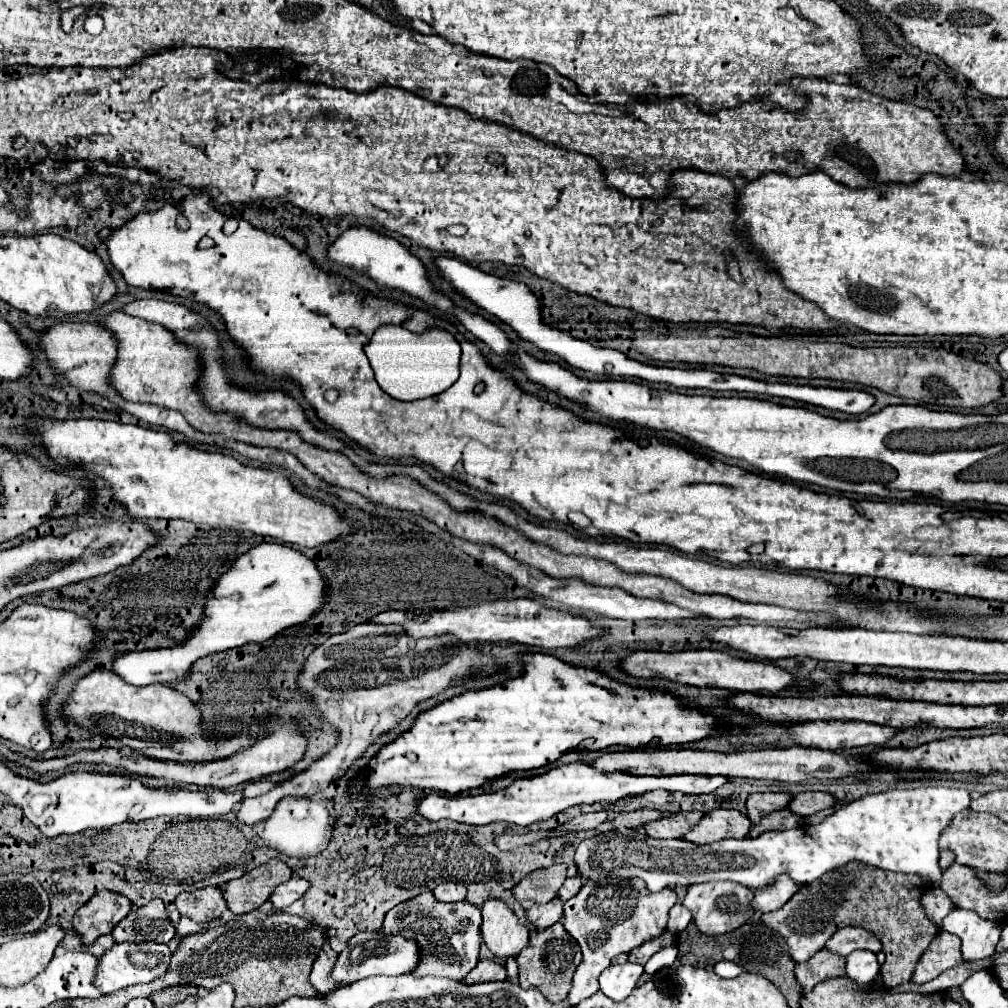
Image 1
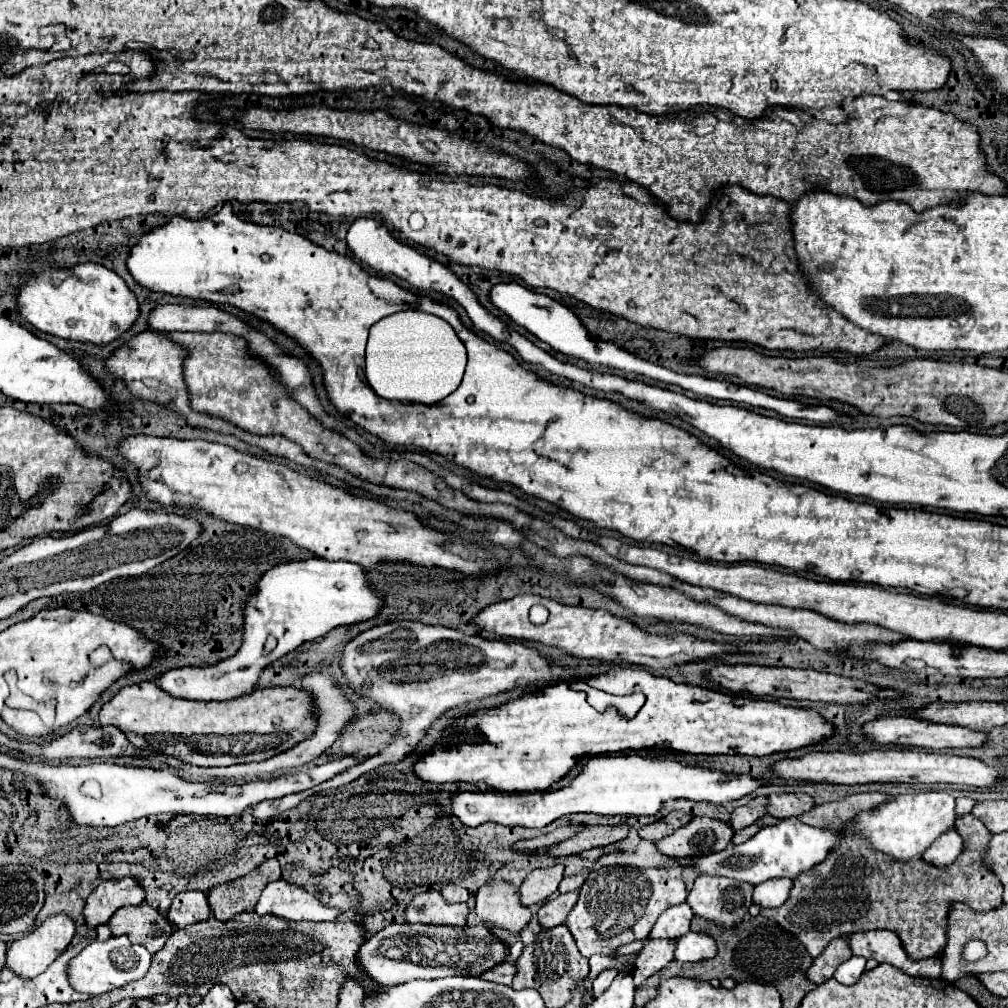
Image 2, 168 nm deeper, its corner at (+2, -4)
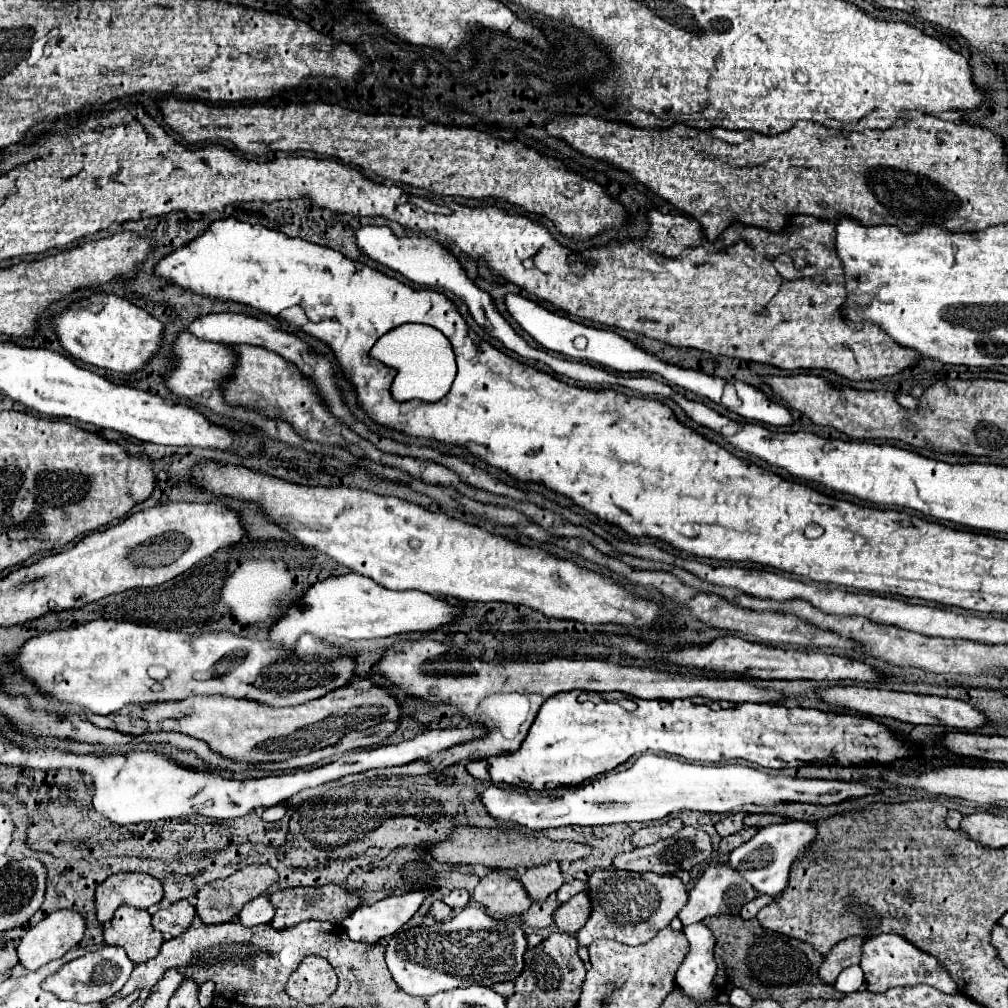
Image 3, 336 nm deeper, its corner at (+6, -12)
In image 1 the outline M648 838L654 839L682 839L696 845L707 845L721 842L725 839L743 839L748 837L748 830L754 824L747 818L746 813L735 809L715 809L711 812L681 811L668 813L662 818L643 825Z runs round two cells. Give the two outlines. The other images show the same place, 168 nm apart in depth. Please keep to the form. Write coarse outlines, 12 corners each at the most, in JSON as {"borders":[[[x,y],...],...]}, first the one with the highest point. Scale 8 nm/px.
{"borders":[[[735,809],[706,812],[682,840],[743,839],[754,824]],[[699,811],[668,813],[644,824],[654,839],[682,839],[702,820]]]}

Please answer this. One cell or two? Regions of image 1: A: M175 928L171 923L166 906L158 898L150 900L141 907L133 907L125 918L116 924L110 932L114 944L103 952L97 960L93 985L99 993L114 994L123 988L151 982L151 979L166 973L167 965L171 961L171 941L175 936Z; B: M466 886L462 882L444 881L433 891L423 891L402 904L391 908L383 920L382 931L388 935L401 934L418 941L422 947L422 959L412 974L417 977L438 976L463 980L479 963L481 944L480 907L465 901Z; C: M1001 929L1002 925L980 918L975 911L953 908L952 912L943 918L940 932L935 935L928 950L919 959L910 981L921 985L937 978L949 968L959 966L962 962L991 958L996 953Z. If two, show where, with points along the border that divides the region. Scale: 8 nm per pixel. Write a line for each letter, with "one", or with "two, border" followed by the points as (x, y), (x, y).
A: two, border (114, 942), (127, 940), (137, 942), (154, 941), (167, 945)
B: two, border (433, 891), (432, 893), (441, 901), (464, 901)
C: two, border (941, 928), (953, 933), (959, 939), (960, 954), (964, 961)

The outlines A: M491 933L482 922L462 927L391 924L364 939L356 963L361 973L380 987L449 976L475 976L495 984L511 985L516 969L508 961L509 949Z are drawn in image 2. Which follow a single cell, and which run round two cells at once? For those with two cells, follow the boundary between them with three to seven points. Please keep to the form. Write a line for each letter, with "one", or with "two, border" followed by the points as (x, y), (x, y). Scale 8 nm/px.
A: two, border (507, 961), (504, 960), (496, 963), (479, 976)

